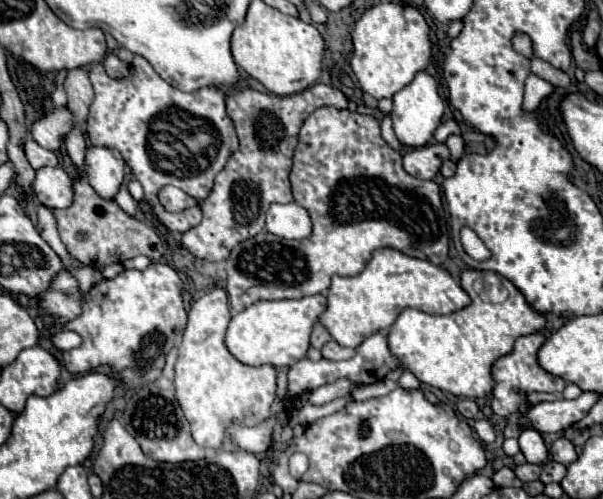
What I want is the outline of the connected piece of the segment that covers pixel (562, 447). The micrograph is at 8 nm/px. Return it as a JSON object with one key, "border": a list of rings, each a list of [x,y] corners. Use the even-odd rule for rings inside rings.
{"border":[[[565,437],[557,439],[551,447],[551,459],[559,461],[559,463],[573,463],[577,459],[577,453],[575,453],[571,441]]]}

